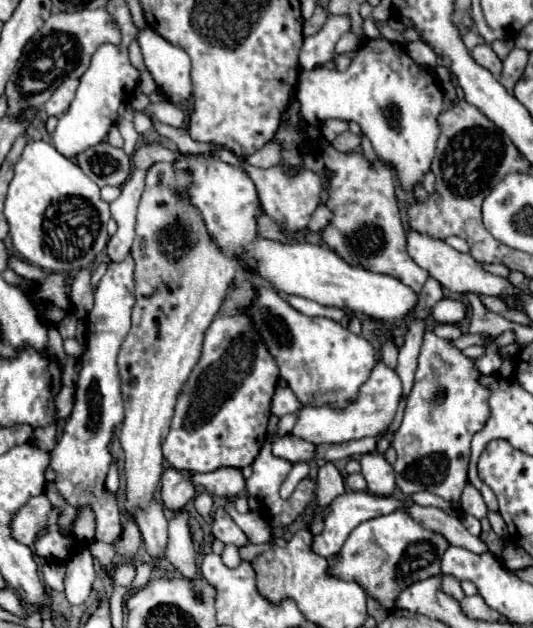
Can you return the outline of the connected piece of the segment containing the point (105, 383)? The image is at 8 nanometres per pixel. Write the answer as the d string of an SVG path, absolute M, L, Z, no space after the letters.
M128 255L124 261L112 261L106 275L96 287L96 301L86 317L88 325L88 351L80 357L82 369L76 383L76 399L70 417L64 423L56 447L50 451L50 467L56 473L54 487L58 495L76 511L88 507L96 519L94 539L118 539L122 533L120 511L116 497L106 489L106 473L112 461L108 451L112 431L124 419L120 377L116 369L116 355L120 343L130 329L130 313L136 303L134 295L134 259Z

